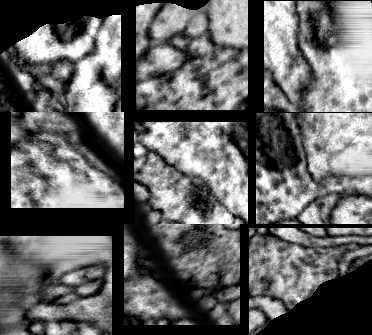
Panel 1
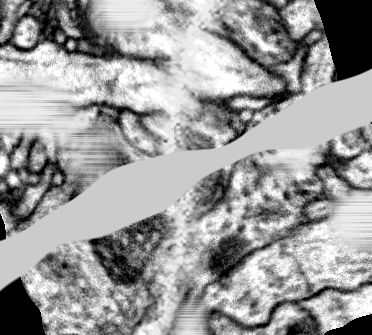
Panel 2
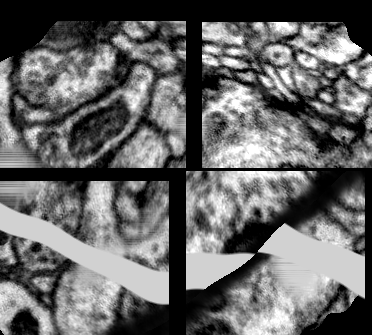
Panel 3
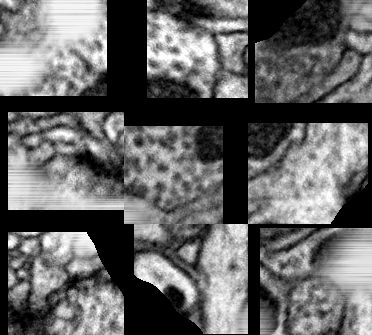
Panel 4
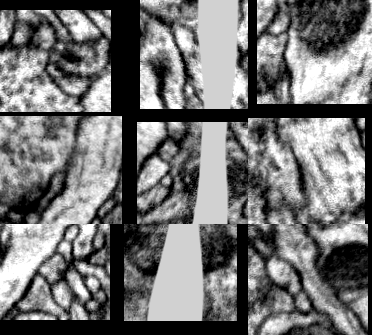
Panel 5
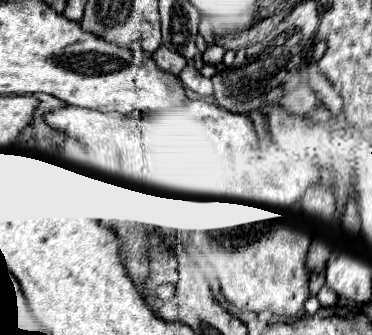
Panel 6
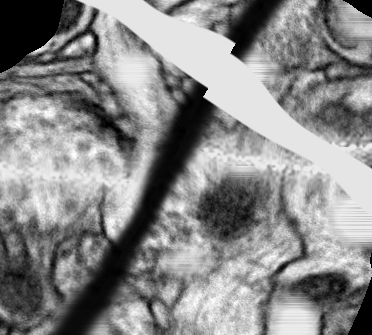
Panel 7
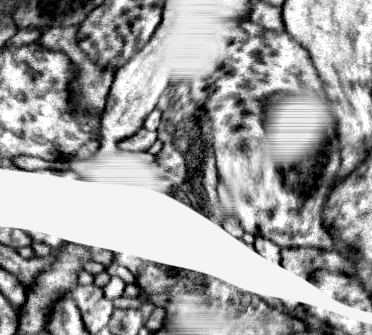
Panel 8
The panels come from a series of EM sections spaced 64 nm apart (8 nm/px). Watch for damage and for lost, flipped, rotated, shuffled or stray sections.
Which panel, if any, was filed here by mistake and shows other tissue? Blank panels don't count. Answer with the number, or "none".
6

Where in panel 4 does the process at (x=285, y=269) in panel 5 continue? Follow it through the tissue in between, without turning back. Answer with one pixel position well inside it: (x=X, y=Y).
(x=233, y=44)

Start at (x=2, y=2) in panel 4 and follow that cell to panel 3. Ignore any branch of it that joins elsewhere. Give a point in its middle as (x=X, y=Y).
(x=178, y=142)

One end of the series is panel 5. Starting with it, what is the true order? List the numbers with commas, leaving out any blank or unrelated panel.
5, 2, 7, 8, 1, 3, 4

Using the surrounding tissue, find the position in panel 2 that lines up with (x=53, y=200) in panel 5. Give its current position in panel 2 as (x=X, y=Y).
(x=95, y=57)

